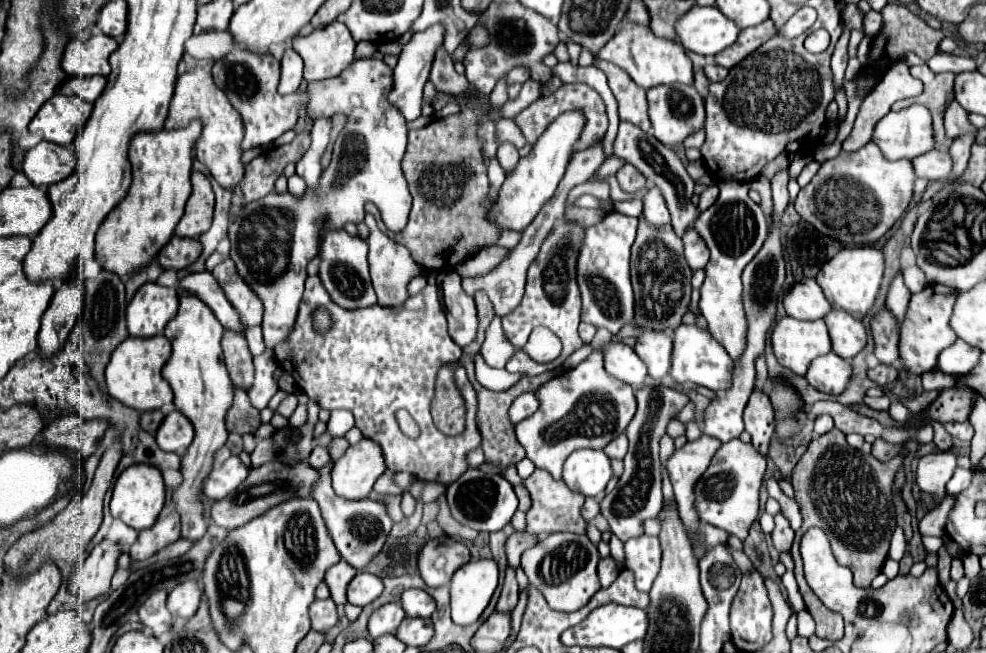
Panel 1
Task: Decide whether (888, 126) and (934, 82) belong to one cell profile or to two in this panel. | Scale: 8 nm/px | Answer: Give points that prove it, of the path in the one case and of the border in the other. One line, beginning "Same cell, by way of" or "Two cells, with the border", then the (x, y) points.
Two cells, with the border (892, 110), (894, 112), (897, 112), (901, 109), (910, 107), (914, 104), (921, 104), (925, 107), (928, 107), (928, 110), (931, 112), (931, 115)

